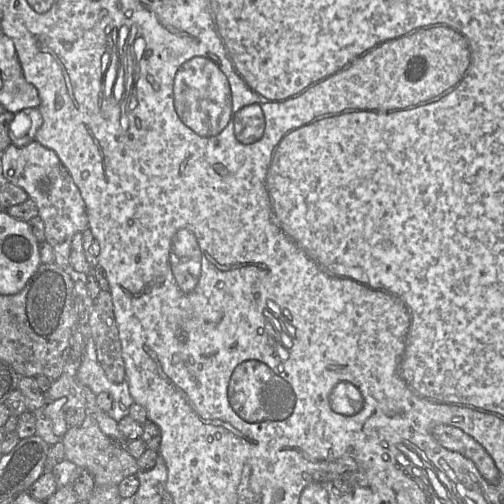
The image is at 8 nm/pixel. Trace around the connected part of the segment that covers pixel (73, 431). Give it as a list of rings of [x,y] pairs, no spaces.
[[[87,412],[79,427],[71,427],[62,438],[65,459],[73,462],[78,468],[88,470],[95,485],[115,485],[126,477],[136,475],[139,471],[137,460],[131,456],[122,443],[117,443],[106,436],[99,428],[97,419]]]

